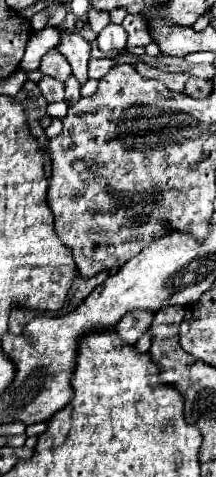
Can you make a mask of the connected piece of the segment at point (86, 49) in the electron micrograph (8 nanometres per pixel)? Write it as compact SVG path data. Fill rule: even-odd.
M62 31L58 51L68 59L72 65L74 77L84 85L88 81L88 61L90 61L90 43L82 39L78 33Z

